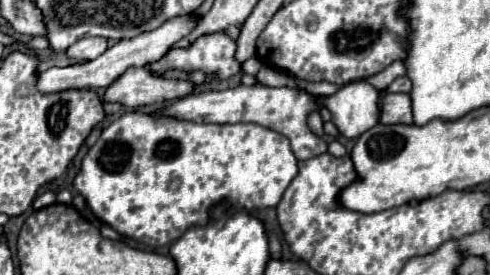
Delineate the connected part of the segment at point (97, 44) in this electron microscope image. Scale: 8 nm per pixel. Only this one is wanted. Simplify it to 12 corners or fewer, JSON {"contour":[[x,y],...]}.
{"contour":[[83,37],[67,57],[87,61],[107,49],[105,37]]}

